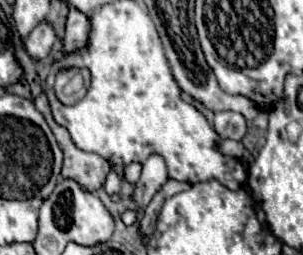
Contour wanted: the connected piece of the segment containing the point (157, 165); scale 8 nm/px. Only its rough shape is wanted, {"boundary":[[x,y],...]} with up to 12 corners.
{"boundary":[[161,155],[143,163],[135,185],[135,203],[147,207],[169,179]]}

